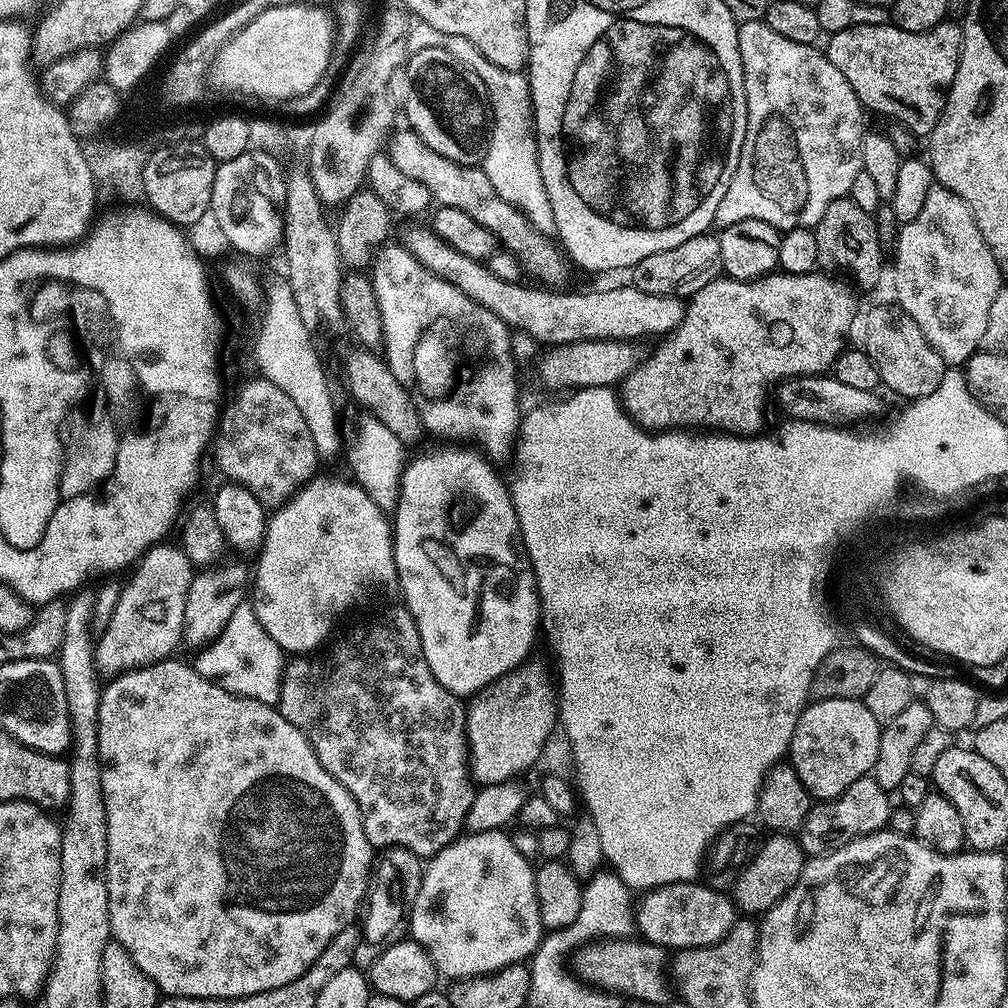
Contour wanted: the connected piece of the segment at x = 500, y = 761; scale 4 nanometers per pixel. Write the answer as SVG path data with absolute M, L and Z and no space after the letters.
M529 658L512 672L507 672L493 684L487 684L482 691L471 697L466 708L468 718L468 750L470 767L475 783L505 784L507 780L519 777L519 772L530 767L544 752L544 743L558 728L558 688L554 676L540 660Z

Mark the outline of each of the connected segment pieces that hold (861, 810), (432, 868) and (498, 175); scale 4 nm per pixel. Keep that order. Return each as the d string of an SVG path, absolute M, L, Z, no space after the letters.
M869 774L858 778L858 782L850 782L850 786L846 786L846 790L842 790L842 794L834 799L813 803L803 826L798 829L800 849L805 857L824 856L860 836L887 829L894 807L893 801L888 801L888 796L889 793L878 786L875 775Z
M507 831L461 835L424 864L418 898L410 904L410 936L430 954L437 973L449 976L452 982L468 976L487 976L489 972L527 961L542 939L533 861L518 854Z
M413 23L408 35L408 47L441 48L446 50L462 66L474 70L488 91L488 101L492 106L492 137L488 143L488 153L484 155L482 167L486 178L490 178L490 186L498 190L498 194L510 206L514 206L537 231L555 233L554 210L550 210L550 198L546 198L546 186L542 186L542 174L538 166L536 153L536 126L532 114L532 90L528 87L528 77L524 72L502 70L502 66L494 66L478 46L466 42L466 38L458 38L458 34L442 34L442 30L434 30L434 26Z

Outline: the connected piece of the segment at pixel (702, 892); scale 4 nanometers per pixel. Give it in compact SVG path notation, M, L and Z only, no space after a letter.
M689 882L687 884L667 884L661 888L654 888L643 893L640 905L634 908L634 924L639 935L650 944L658 944L665 950L679 950L681 948L705 948L711 944L717 944L723 940L733 924L738 919L738 909L727 895L715 892L707 888L701 882Z

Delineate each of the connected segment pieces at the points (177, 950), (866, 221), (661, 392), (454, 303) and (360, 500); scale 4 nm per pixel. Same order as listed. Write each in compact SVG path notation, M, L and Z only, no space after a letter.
M177 658L160 660L157 664L151 664L145 668L137 668L134 672L123 672L121 676L109 679L103 685L100 694L100 705L98 706L98 750L100 751L100 769L102 770L102 798L106 806L106 890L108 891L108 913L110 914L111 939L115 943L121 944L142 966L142 970L151 980L156 983L157 989L165 997L170 996L193 996L194 998L214 998L215 1000L237 1000L239 996L249 996L250 994L262 994L266 990L278 990L278 986L286 986L294 982L294 978L302 978L310 966L330 946L334 934L339 934L346 930L348 924L357 919L362 905L366 900L366 893L370 883L370 873L374 868L374 849L372 843L366 838L364 829L364 819L360 813L360 807L355 798L318 762L318 754L310 746L310 742L280 712L279 707L271 704L263 704L254 698L236 696L232 692L227 692L222 686L218 686L215 680L208 680L202 674L196 672L191 663L183 664Z
M843 196L826 206L826 214L822 214L814 231L818 238L820 264L825 269L836 270L832 268L840 268L845 264L862 287L872 288L879 282L885 249L880 242L878 220L873 213L862 210L862 206L858 206L851 196Z
M777 270L767 276L759 276L756 280L734 280L731 278L717 278L715 280L711 280L709 284L706 286L702 286L698 291L693 292L691 296L687 297L686 307L684 309L684 320L681 321L676 328L672 329L666 336L666 338L661 339L659 341L660 344L656 348L656 353L653 356L648 356L644 361L637 363L635 367L633 367L632 371L628 373L627 376L624 377L622 383L618 388L618 395L620 398L621 404L624 406L624 411L631 416L632 421L636 423L637 426L645 429L645 430L715 430L720 434L731 434L734 436L750 436L761 431L760 428L764 424L764 407L768 404L768 396L770 400L770 393L779 385L781 382L794 377L794 376L818 376L824 373L827 373L829 369L835 365L836 359L839 358L841 352L844 351L846 347L846 341L844 341L844 332L848 332L852 328L852 323L857 323L858 320L858 312L856 316L856 296L851 292L850 289L847 288L846 285L843 284L840 280L835 280L835 275L825 274L823 271L817 270L814 272L806 272L804 274L792 274L790 272L785 272L783 270Z
M399 243L390 244L379 249L370 265L378 310L382 310L382 356L389 370L411 391L421 422L429 433L441 436L444 442L475 446L492 462L507 456L509 459L516 446L522 419L520 392L516 389L518 365L511 354L512 332L502 318L490 314L486 306L466 298L458 286L450 286L450 282L426 270Z
M317 475L308 481L300 491L291 496L290 499L275 509L268 517L268 529L264 535L264 547L258 553L260 561L256 564L256 585L250 588L250 603L252 609L256 611L258 622L262 622L262 626L266 630L266 634L270 634L270 638L274 638L274 642L281 650L288 654L310 654L314 652L314 648L318 647L324 639L332 632L332 627L336 624L336 619L363 594L364 588L368 588L371 584L384 584L387 580L395 581L396 575L396 559L392 553L392 542L394 532L388 522L384 518L385 511L366 494L366 490L362 490L359 484L351 479L339 480L336 476Z

